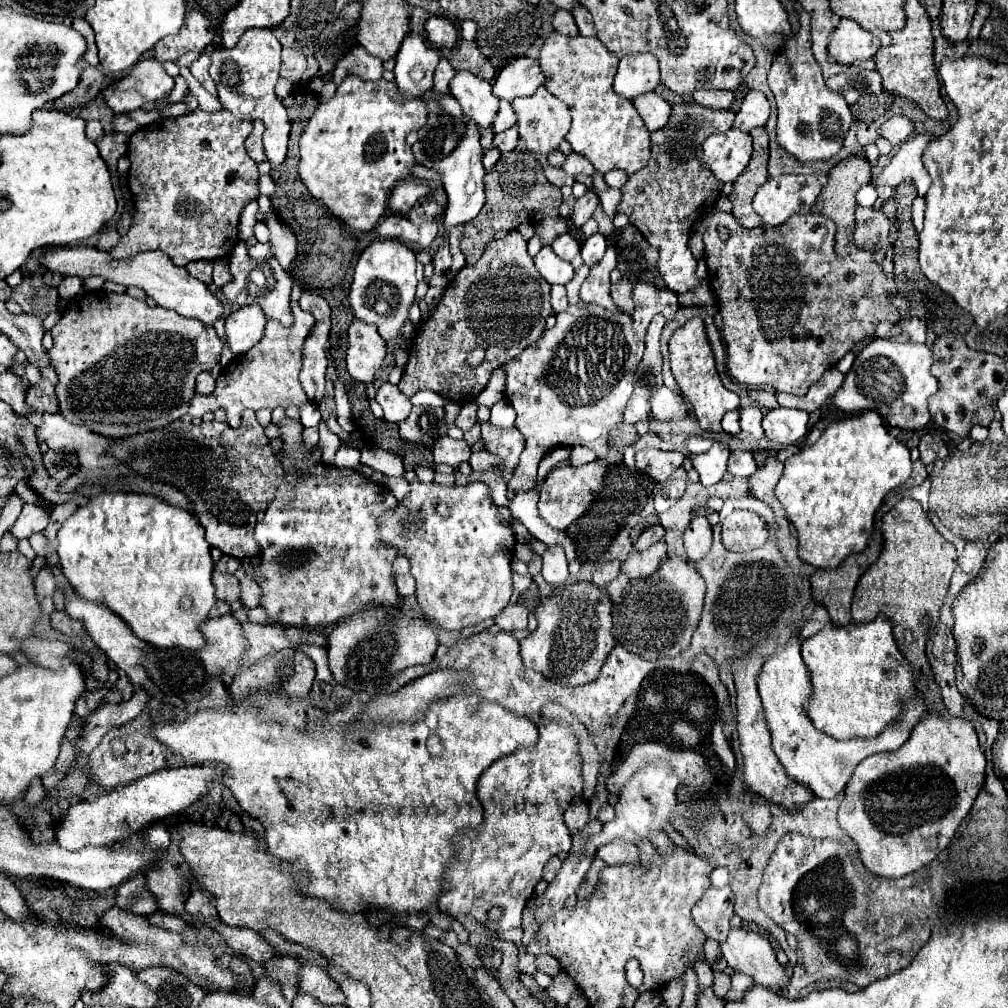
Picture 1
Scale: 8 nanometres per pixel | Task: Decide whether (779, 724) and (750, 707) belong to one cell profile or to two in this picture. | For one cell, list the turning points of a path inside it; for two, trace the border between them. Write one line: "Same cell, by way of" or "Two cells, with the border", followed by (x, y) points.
Two cells, with the border (764, 664), (757, 679), (757, 687), (761, 696), (764, 716), (770, 729), (772, 748), (780, 764), (784, 767), (787, 777), (791, 778)

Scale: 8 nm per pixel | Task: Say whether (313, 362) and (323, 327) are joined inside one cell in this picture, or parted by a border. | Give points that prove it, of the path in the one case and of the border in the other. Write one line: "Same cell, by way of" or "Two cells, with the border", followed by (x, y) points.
Same cell, by way of (318, 345)

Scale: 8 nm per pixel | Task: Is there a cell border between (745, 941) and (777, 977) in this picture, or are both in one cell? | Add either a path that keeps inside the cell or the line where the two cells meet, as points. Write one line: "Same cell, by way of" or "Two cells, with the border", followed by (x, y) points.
Same cell, by way of (766, 957)

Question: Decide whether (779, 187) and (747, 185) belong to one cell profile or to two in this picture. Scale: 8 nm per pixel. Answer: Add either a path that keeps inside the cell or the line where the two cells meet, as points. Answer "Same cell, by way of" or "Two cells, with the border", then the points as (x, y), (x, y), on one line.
Two cells, with the border (762, 223), (762, 218), (754, 210), (753, 199), (758, 188), (765, 184), (769, 177)

